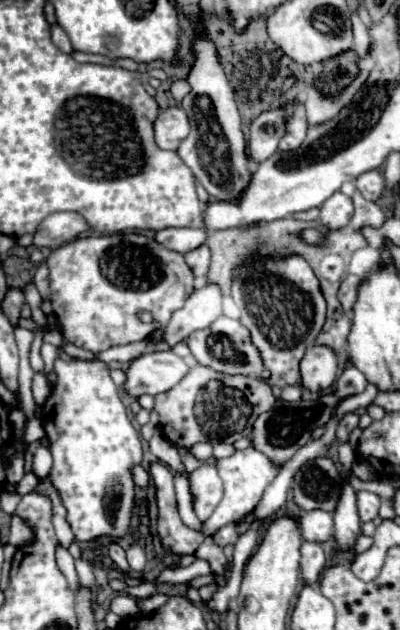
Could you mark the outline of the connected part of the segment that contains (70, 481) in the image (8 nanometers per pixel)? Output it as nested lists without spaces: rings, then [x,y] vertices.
[[[56,359],[54,371],[58,373],[58,381],[52,387],[50,397],[42,405],[42,425],[46,431],[46,439],[52,451],[52,469],[48,473],[50,483],[58,491],[62,505],[66,509],[68,523],[74,531],[76,541],[94,541],[98,537],[108,537],[112,541],[120,541],[128,529],[132,511],[136,507],[136,485],[132,479],[132,467],[142,463],[142,439],[134,423],[130,421],[124,403],[120,401],[118,387],[110,377],[110,371],[104,361],[60,361]]]

